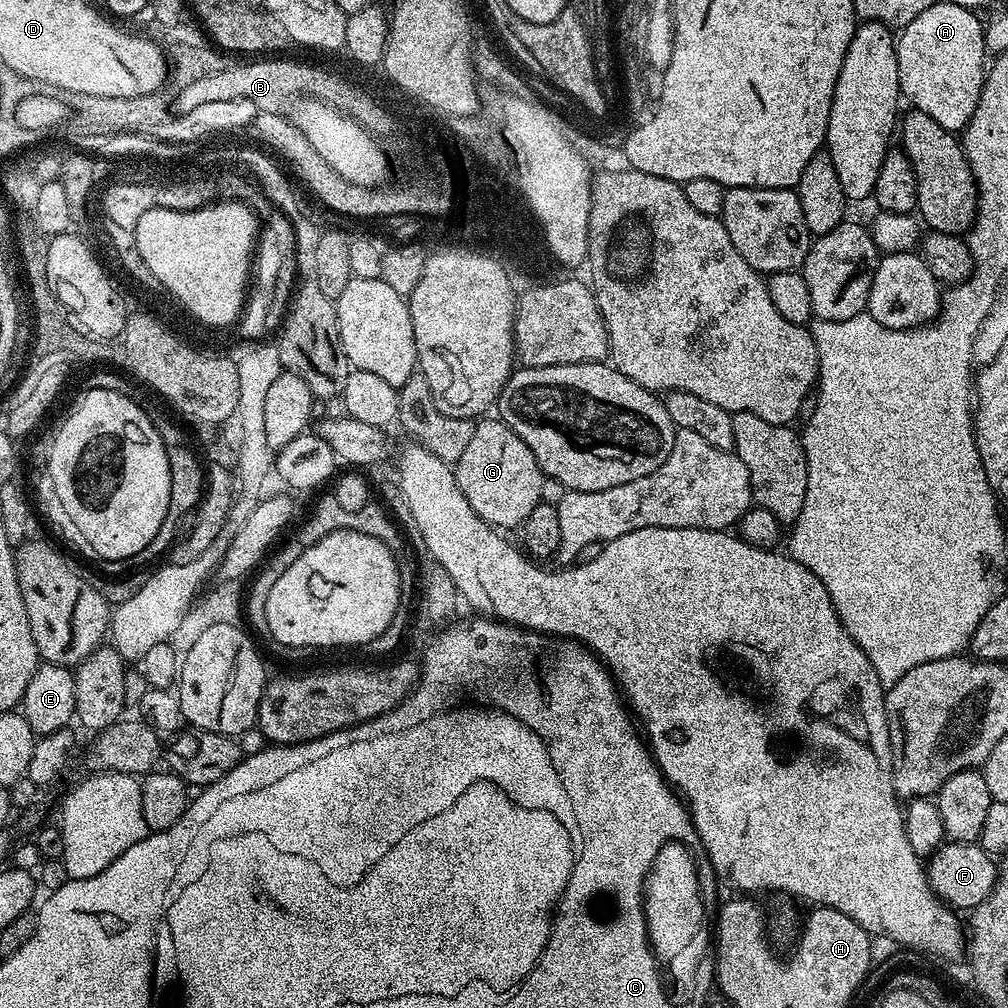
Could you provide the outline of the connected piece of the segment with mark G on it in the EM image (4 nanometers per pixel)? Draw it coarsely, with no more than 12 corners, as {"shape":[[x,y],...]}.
{"shape":[[499,418],[454,465],[466,502],[497,530],[523,525],[546,477]]}

